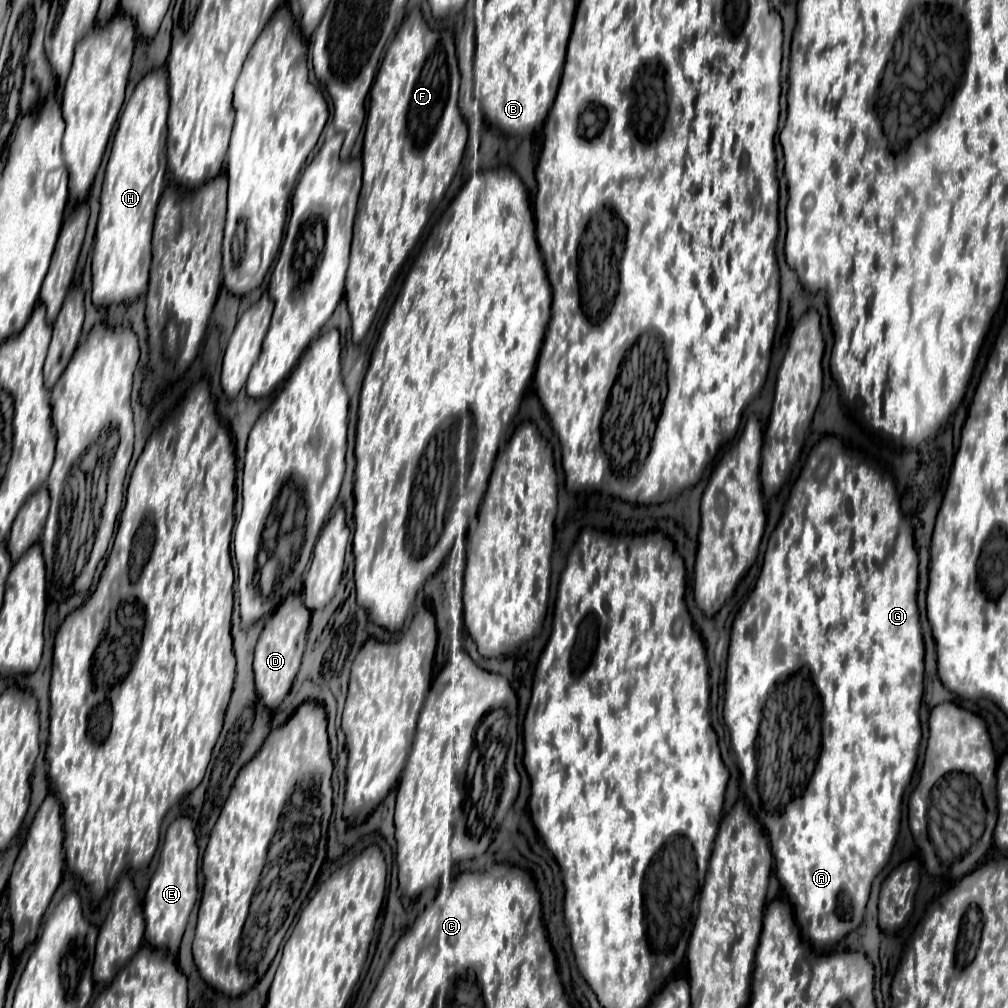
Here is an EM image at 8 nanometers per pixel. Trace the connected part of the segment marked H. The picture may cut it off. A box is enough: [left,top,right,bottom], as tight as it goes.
[92,68,168,306]

